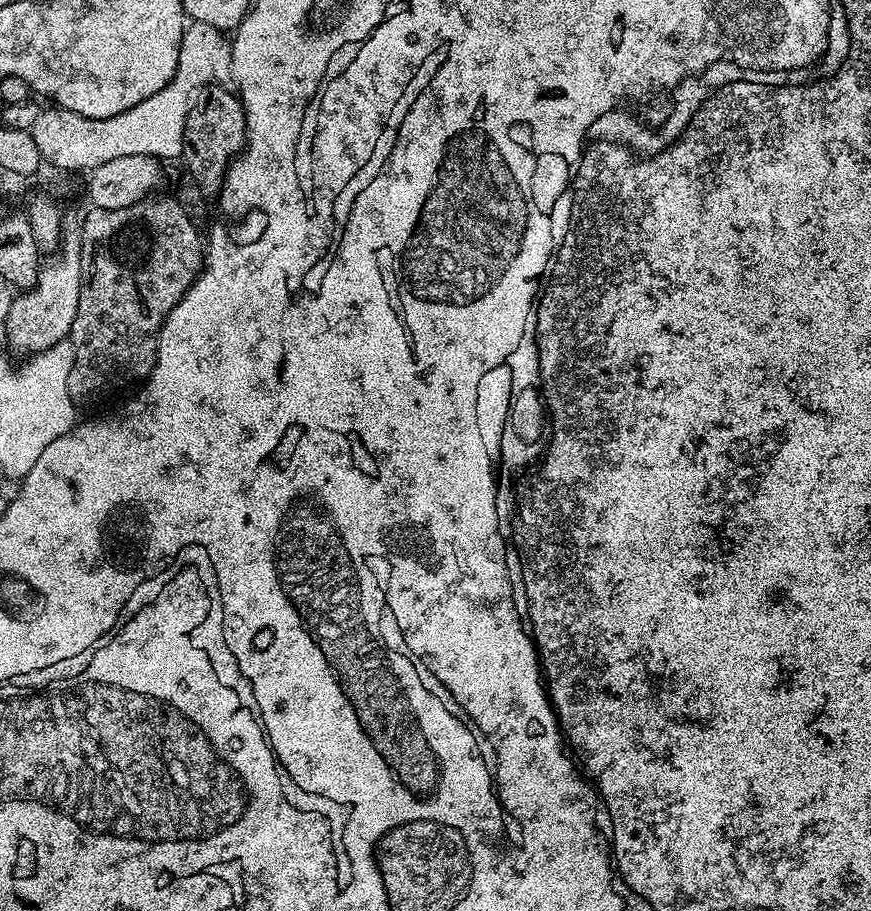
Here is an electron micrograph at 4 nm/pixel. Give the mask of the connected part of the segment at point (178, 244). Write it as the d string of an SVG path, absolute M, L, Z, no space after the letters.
M157 195L155 198L145 198L138 201L134 206L126 206L122 210L102 210L92 208L89 216L85 215L82 220L80 237L82 238L82 265L83 280L80 286L80 297L78 298L78 314L74 318L74 326L70 333L70 339L74 346L74 366L70 366L70 378L68 379L68 389L70 398L74 402L88 400L91 396L96 396L103 386L104 380L116 380L120 372L128 380L143 381L152 373L152 368L156 365L156 341L160 335L160 328L164 325L164 318L170 314L172 307L176 305L186 294L186 290L196 281L202 267L202 236L198 233L197 225L193 224L190 217L178 206L175 195Z

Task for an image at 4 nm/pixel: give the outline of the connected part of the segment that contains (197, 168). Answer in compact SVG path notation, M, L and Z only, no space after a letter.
M208 86L193 99L184 127L182 159L188 167L187 179L205 194L219 193L228 165L240 155L246 143L244 109L239 95L224 86Z

